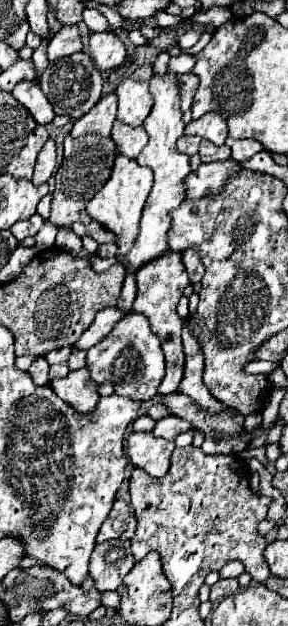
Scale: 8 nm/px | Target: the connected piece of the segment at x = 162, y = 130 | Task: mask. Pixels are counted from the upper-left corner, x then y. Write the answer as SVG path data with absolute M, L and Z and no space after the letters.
M165 74L163 78L155 76L151 78L151 94L155 98L155 106L151 110L151 114L145 120L145 130L149 134L149 142L143 148L143 152L137 156L137 162L141 166L147 166L153 170L155 174L155 182L153 182L153 190L147 198L147 204L143 208L143 216L141 216L141 232L133 244L133 248L129 250L129 254L123 258L125 260L125 268L129 272L137 272L139 266L151 262L153 258L159 258L161 254L165 254L169 250L167 244L167 232L171 226L171 216L169 212L175 210L183 200L183 180L185 176L191 172L189 168L189 156L187 154L179 154L177 152L177 140L179 136L183 136L185 130L185 122L181 120L183 112L179 108L181 96L179 96L179 86L177 86L177 76L175 74Z

